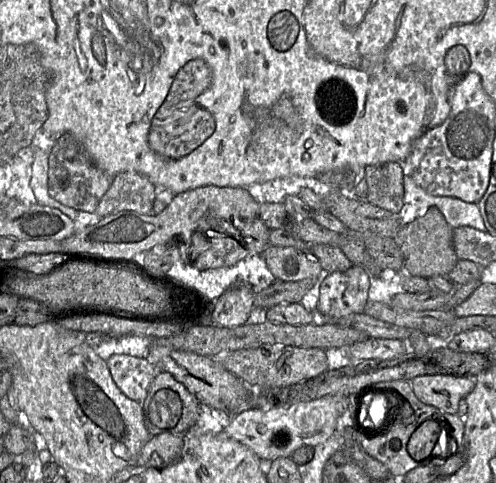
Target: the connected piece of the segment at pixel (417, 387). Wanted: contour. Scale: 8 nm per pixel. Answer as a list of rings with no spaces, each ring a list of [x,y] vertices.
[[[421,375],[414,377],[410,383],[422,403],[454,415],[458,412],[460,400],[475,388],[476,377]]]

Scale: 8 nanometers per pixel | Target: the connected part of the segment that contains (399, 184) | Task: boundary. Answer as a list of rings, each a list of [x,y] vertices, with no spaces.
[[[390,161],[365,167],[368,185],[366,201],[400,213],[404,205],[404,167],[401,162]]]

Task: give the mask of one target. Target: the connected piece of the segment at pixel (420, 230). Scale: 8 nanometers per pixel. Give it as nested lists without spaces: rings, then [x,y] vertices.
[[[434,206],[423,216],[404,225],[394,237],[404,256],[403,271],[424,278],[439,274],[448,275],[458,261],[453,247],[453,229],[440,210]]]

